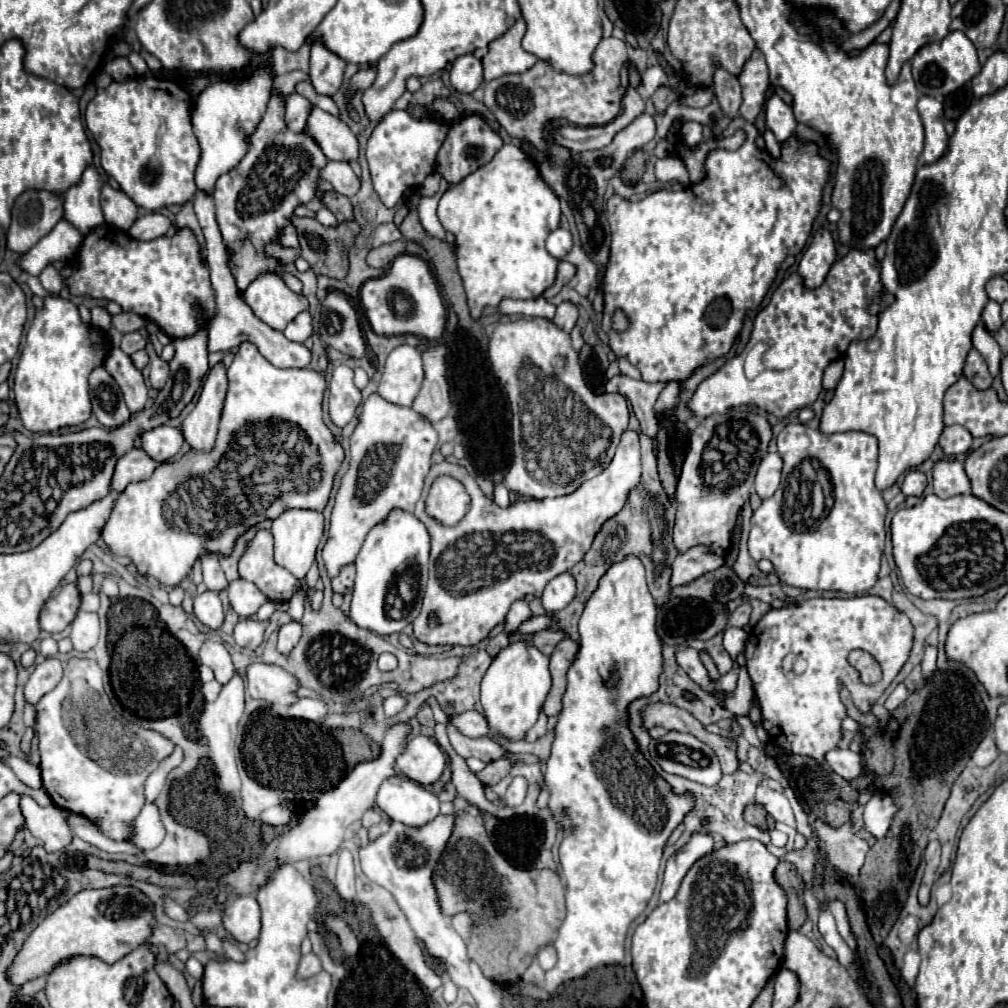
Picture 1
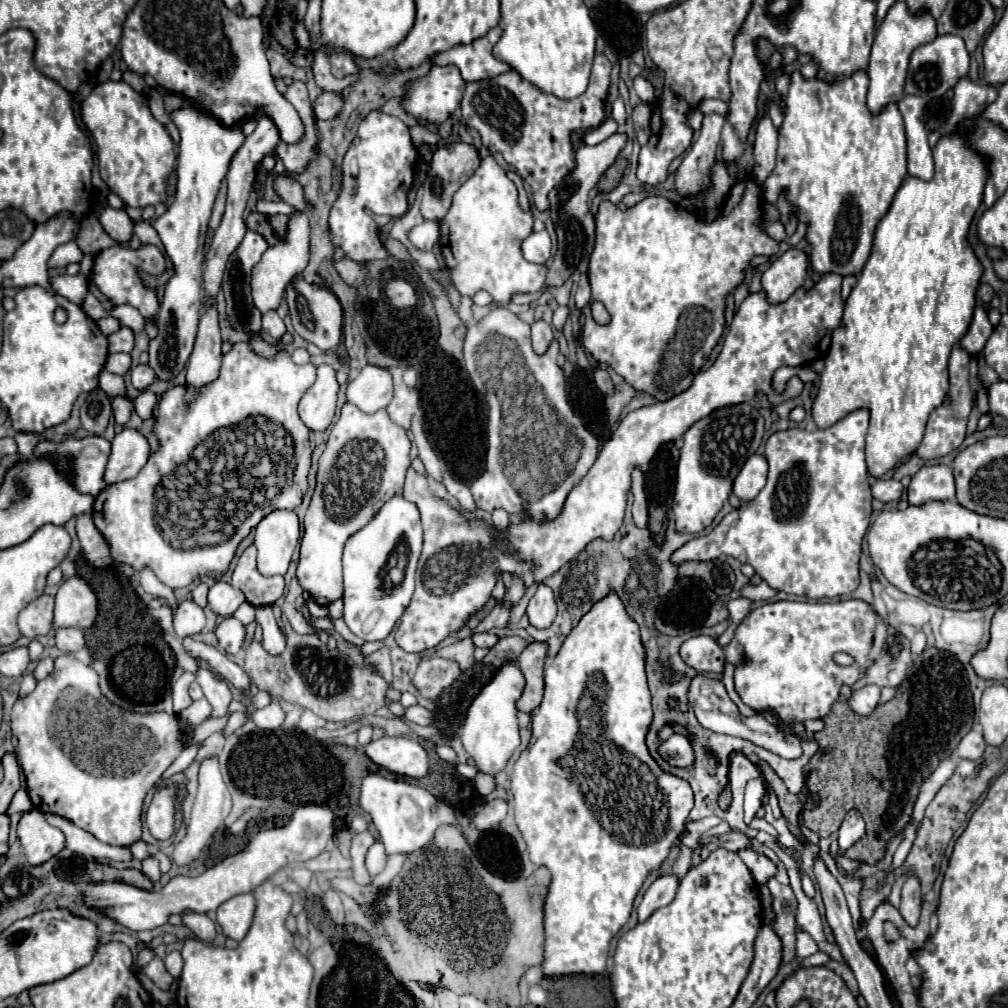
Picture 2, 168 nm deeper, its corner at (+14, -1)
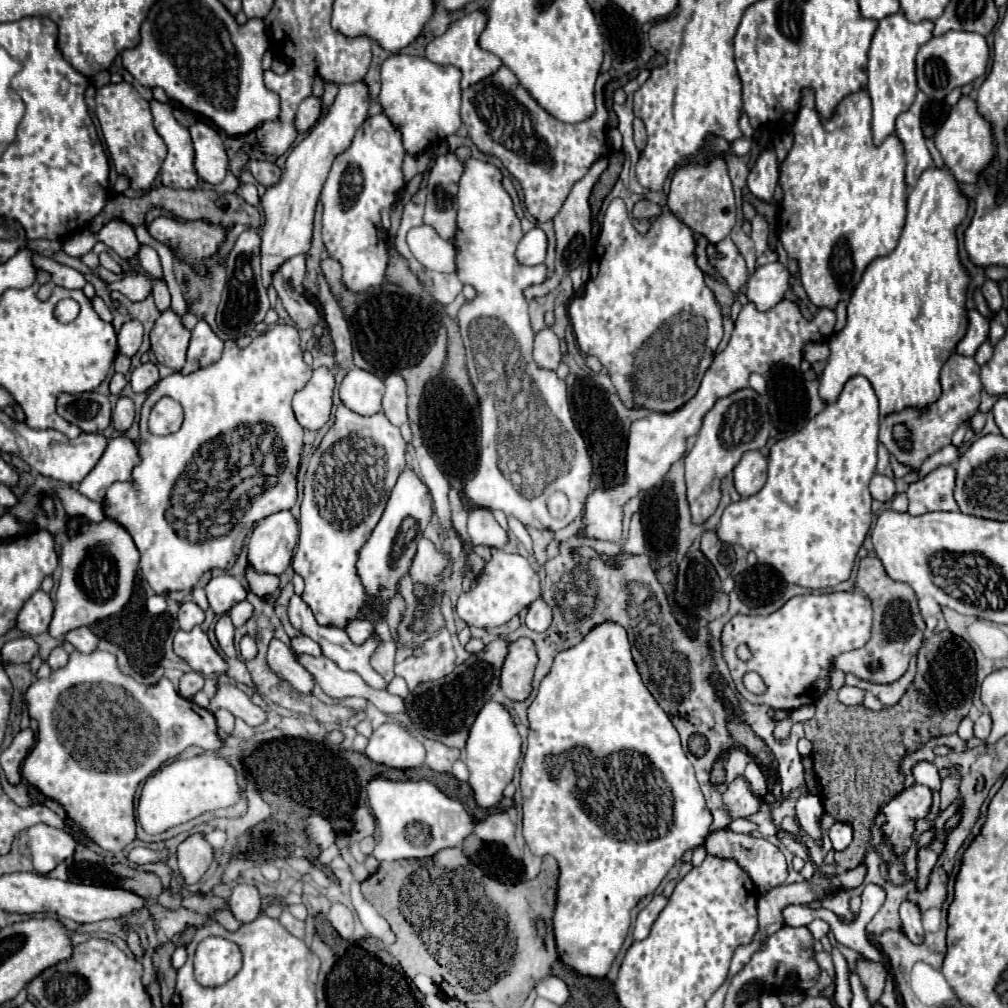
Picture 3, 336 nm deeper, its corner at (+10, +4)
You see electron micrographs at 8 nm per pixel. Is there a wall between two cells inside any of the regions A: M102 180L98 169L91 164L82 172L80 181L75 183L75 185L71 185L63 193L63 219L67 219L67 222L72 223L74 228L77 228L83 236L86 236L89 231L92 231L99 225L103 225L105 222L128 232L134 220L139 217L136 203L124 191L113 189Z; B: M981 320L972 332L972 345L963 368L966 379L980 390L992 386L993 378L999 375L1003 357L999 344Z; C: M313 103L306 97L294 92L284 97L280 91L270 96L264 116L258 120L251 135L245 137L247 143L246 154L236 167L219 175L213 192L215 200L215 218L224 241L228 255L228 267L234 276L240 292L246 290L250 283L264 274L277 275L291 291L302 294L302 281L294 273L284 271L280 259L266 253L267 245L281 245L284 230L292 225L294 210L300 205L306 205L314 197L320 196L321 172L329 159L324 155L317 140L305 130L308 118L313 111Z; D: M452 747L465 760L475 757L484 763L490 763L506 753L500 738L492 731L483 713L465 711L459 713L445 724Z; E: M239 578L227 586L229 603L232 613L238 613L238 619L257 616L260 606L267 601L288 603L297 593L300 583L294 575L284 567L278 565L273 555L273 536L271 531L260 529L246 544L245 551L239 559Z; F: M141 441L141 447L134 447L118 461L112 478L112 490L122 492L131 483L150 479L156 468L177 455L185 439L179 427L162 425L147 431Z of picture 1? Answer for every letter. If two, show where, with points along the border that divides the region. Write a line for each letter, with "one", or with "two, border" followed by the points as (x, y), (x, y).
A: two, border (104, 183), (100, 190), (100, 208), (105, 221)
B: two, border (973, 348), (985, 360), (993, 377)
C: two, border (286, 97), (285, 123), (293, 130), (304, 130)
D: two, border (451, 717), (452, 723), (468, 736), (492, 736)
E: two, border (239, 578), (246, 578), (252, 582), (269, 599)
F: two, border (141, 447), (151, 456), (161, 463)

